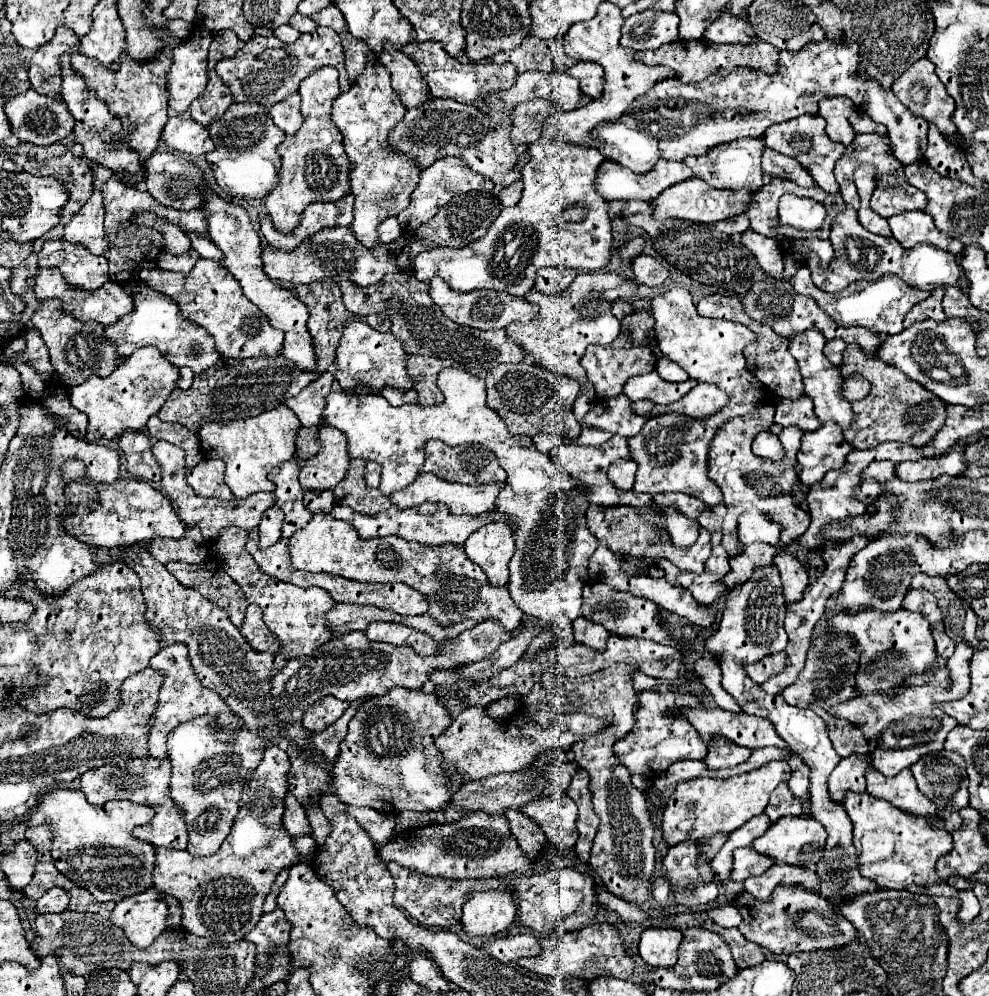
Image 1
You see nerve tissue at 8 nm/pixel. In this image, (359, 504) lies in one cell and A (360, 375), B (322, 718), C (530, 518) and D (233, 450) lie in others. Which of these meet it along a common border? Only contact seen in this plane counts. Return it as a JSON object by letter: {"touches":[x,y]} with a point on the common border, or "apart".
{"A":"apart","B":"apart","C":{"touches":[382,492]},"D":"apart"}

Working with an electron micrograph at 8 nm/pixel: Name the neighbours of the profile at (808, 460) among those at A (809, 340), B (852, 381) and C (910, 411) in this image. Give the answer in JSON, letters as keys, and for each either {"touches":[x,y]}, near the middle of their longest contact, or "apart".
{"A":{"touches":[834,421]},"B":"apart","C":{"touches":[846,438]}}

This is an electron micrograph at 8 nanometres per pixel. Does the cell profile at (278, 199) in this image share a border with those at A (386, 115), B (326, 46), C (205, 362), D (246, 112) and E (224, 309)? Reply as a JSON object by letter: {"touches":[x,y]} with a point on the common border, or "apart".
{"A":{"touches":[342,141]},"B":{"touches":[315,70]},"C":"apart","D":{"touches":[280,167]},"E":"apart"}

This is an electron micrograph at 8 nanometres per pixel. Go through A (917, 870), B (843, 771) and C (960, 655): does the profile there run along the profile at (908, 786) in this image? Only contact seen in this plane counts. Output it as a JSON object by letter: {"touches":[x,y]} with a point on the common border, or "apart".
{"A":{"touches":[890,803]},"B":{"touches":[865,779]},"C":{"touches":[887,775]}}

